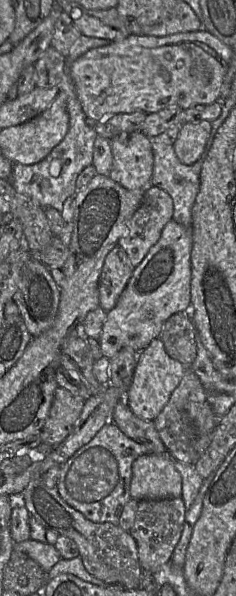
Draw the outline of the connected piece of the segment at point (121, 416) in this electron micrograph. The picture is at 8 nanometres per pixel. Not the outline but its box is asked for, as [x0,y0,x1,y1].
[112,400,167,453]

